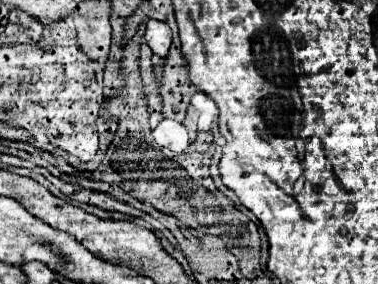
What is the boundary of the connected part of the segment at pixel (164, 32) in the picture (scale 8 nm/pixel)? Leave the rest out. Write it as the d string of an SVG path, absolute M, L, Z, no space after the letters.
M147 20L147 30L145 30L145 40L153 54L165 56L169 46L171 46L171 28L161 22L161 20Z

